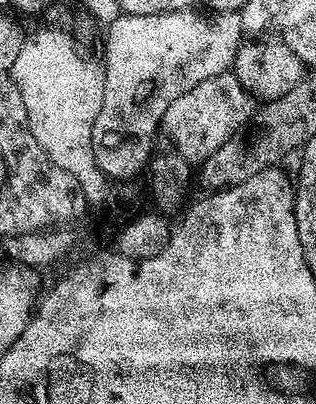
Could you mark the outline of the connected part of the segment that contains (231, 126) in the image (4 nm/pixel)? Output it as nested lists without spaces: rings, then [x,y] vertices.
[[[227,72],[198,83],[194,89],[182,94],[170,104],[161,120],[161,135],[172,142],[171,147],[193,166],[204,162],[206,157],[229,137],[235,135],[243,123],[247,123],[252,110],[252,102],[238,82],[235,73]]]

